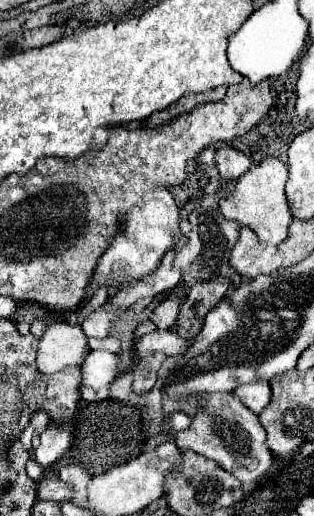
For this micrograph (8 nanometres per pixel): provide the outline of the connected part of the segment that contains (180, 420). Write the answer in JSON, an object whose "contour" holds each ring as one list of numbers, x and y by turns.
{"contour":[[173,413,173,415,169,417,169,427,171,427,173,431,183,431,183,429,189,427,189,423,191,423,191,419,189,419,185,413]]}

